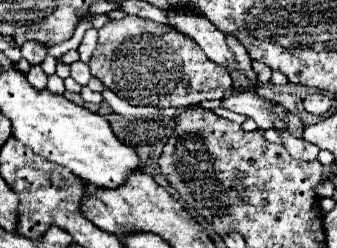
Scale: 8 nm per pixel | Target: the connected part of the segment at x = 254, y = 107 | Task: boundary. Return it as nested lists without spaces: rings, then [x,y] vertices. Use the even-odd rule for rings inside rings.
[[[247,90],[243,94],[231,94],[223,100],[223,106],[237,112],[237,114],[245,114],[249,118],[253,118],[257,122],[259,128],[267,130],[275,124],[275,114],[271,112],[273,108],[281,106],[277,102],[269,102],[267,98],[263,98],[261,94]]]

